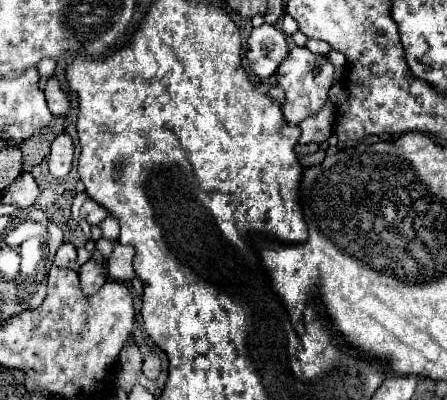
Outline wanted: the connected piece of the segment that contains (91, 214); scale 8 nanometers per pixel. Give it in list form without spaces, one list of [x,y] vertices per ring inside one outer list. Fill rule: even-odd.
[[[86,199],[84,205],[82,205],[82,209],[80,209],[80,215],[82,215],[82,219],[86,219],[90,225],[100,225],[100,223],[104,221],[104,217],[108,215],[108,211],[102,209],[102,205],[98,205],[96,201]]]

